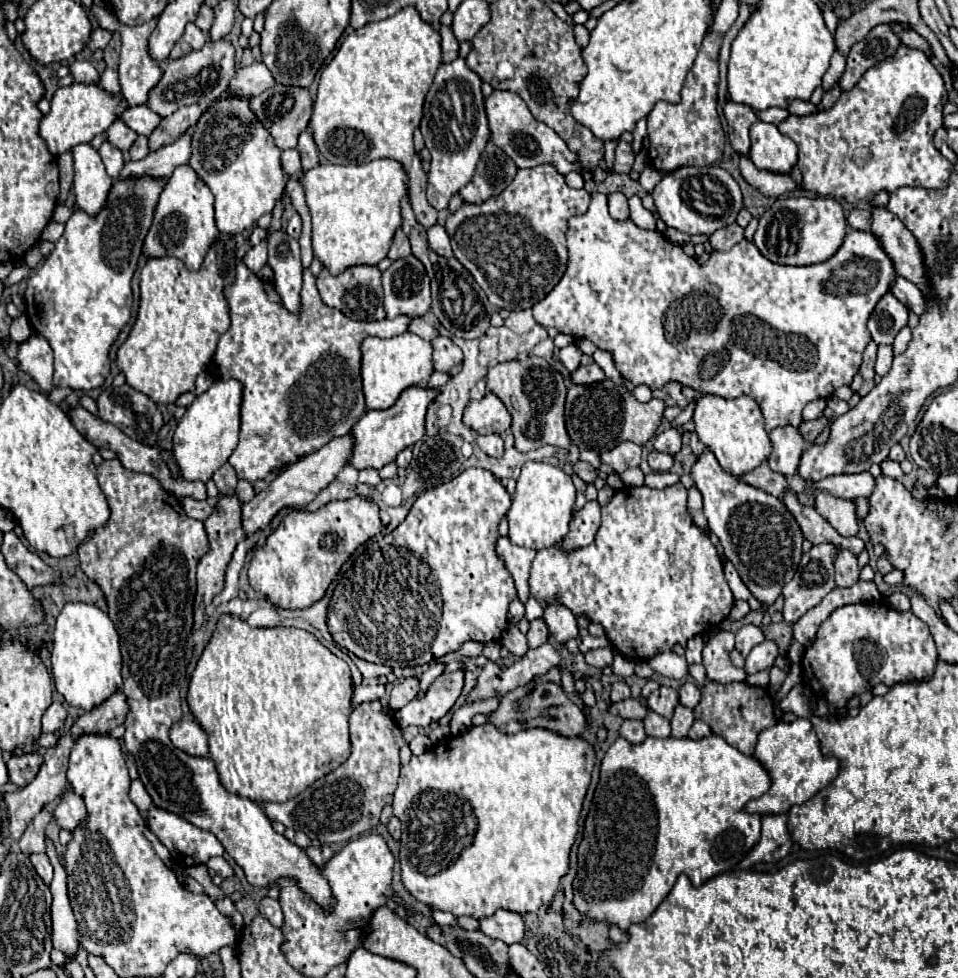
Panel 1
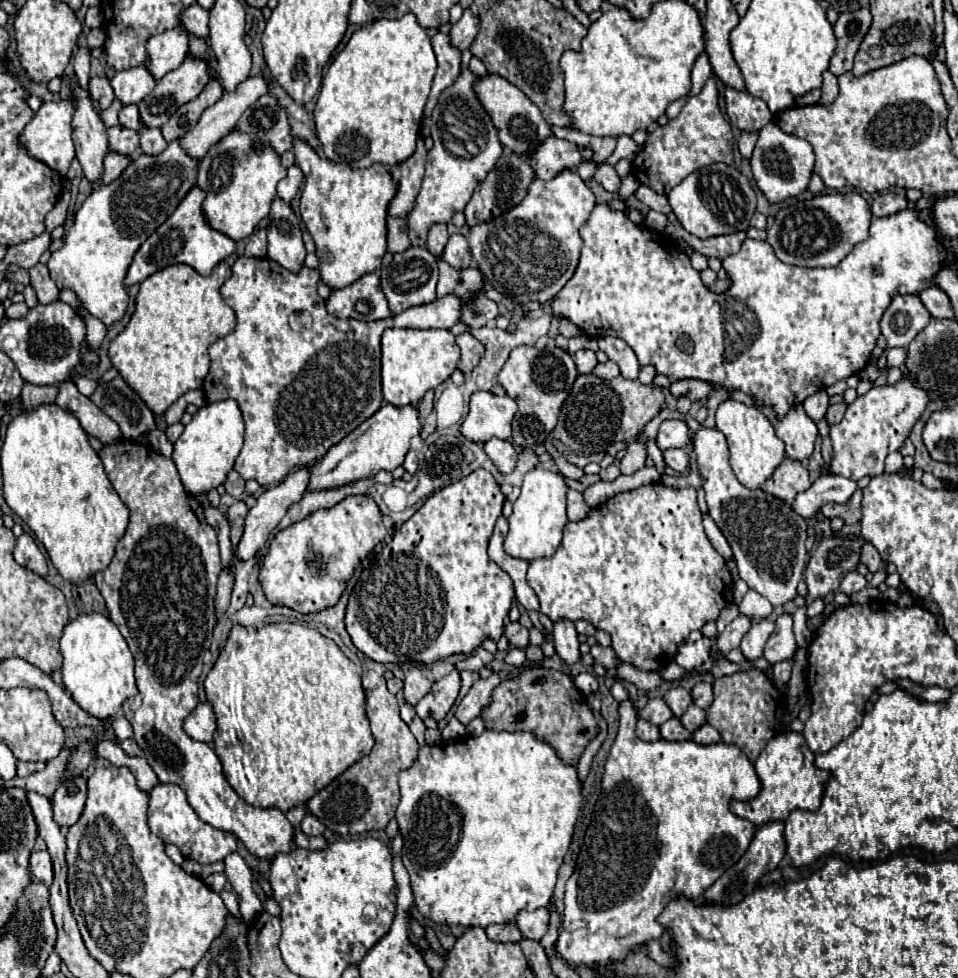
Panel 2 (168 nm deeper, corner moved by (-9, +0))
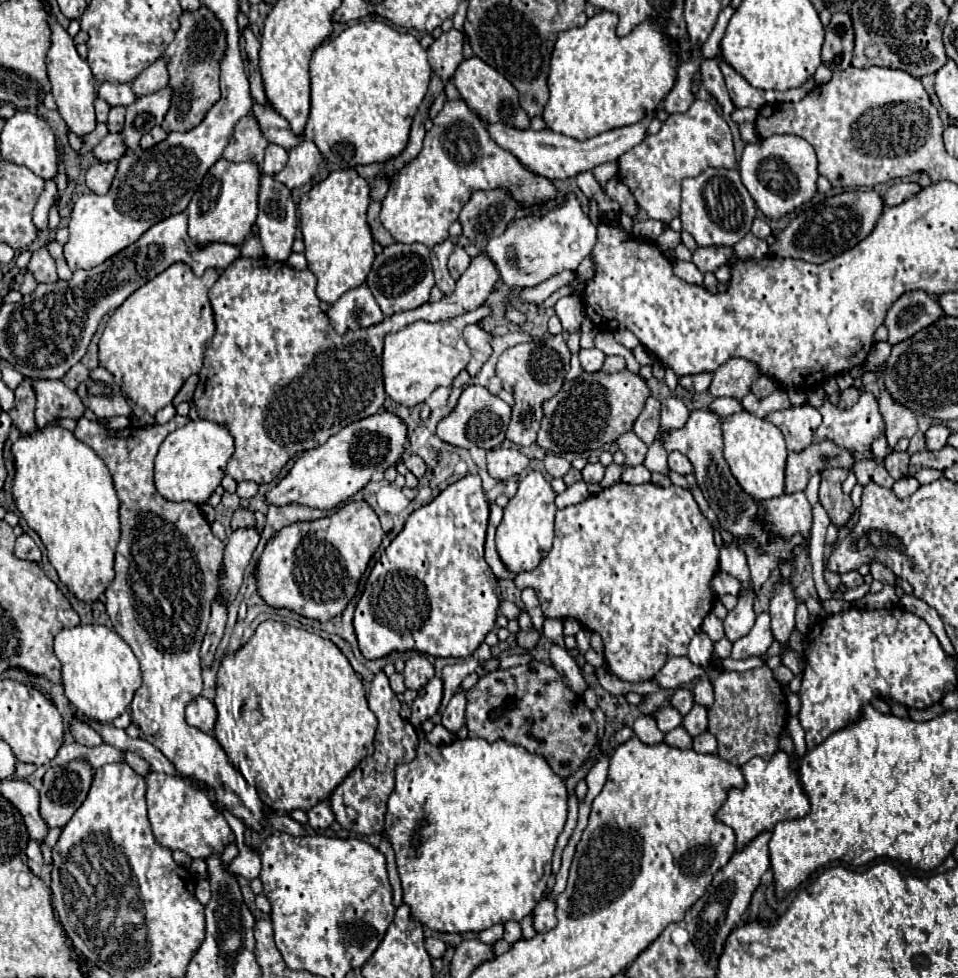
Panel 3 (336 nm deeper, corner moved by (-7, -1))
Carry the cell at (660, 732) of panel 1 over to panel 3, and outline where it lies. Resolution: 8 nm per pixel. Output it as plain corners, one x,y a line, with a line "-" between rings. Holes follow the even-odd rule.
679,725
677,729
665,733
665,743
667,745
673,745
673,747
679,747
679,749
689,749
691,747
691,735

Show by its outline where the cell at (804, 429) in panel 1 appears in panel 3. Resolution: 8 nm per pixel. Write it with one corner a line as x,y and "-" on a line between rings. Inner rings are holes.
849,387
849,389
845,389
841,393
841,399
839,399
837,409
851,409
857,403
857,399
859,399
859,391
855,387

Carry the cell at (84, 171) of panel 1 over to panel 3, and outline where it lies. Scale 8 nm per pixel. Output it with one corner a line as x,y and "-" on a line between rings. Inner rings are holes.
43,3
45,9
49,11
51,15
51,49
47,51
47,73
49,73
49,79
51,79
51,85
53,85
53,97
57,101
57,111
61,113
61,117
65,119
69,131
73,131
81,141
85,141
85,137
97,127
97,119
95,119
95,109
93,109
93,99
95,99
95,87
93,87
93,73
87,65
87,61
83,61
79,55
77,55
77,49
75,49
75,43
73,39
69,37
69,33
57,23
55,15
51,13
49,5

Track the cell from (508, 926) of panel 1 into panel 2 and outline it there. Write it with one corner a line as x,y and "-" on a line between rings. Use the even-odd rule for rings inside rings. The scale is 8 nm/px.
539,908
535,912
519,912
515,922
523,936
527,936
531,940
541,940
549,928
549,910

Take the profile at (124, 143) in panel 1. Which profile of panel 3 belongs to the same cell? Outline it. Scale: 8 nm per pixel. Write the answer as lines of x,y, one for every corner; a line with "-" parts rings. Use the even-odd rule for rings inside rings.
109,133
95,149
93,149
95,157
99,161
119,161
127,149
125,149
125,141
121,141
121,133

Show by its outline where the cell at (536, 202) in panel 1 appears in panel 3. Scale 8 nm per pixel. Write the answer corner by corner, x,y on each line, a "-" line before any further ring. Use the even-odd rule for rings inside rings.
567,193
567,201
543,215
527,215
513,219
501,237
491,237
485,243
485,253
497,265
505,285
519,289
533,289
561,271
577,271
581,261
591,253
597,241
597,229
583,213
575,193

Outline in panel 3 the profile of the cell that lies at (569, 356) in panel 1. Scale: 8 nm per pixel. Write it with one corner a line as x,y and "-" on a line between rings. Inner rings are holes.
581,349
581,351
579,351
579,359
581,359
583,371
595,373
595,371
599,371
599,369
603,367
605,353
599,351
599,349

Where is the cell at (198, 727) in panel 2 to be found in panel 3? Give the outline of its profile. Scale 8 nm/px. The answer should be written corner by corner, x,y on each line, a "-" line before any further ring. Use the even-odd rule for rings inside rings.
201,695
201,697
197,697
195,701
191,701
191,703
187,705
187,709
185,709
185,719
187,719
187,725
197,727
197,729
201,729
203,733
211,733
211,729
213,729
213,725
215,725
215,719
217,719
215,705

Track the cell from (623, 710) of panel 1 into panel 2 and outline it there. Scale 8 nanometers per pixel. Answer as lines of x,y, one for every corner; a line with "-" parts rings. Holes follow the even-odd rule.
649,698
647,706
639,712
639,718
649,720
649,722
661,726
661,724
665,724
669,718
673,718
673,712
671,712
671,708
669,708
661,698

